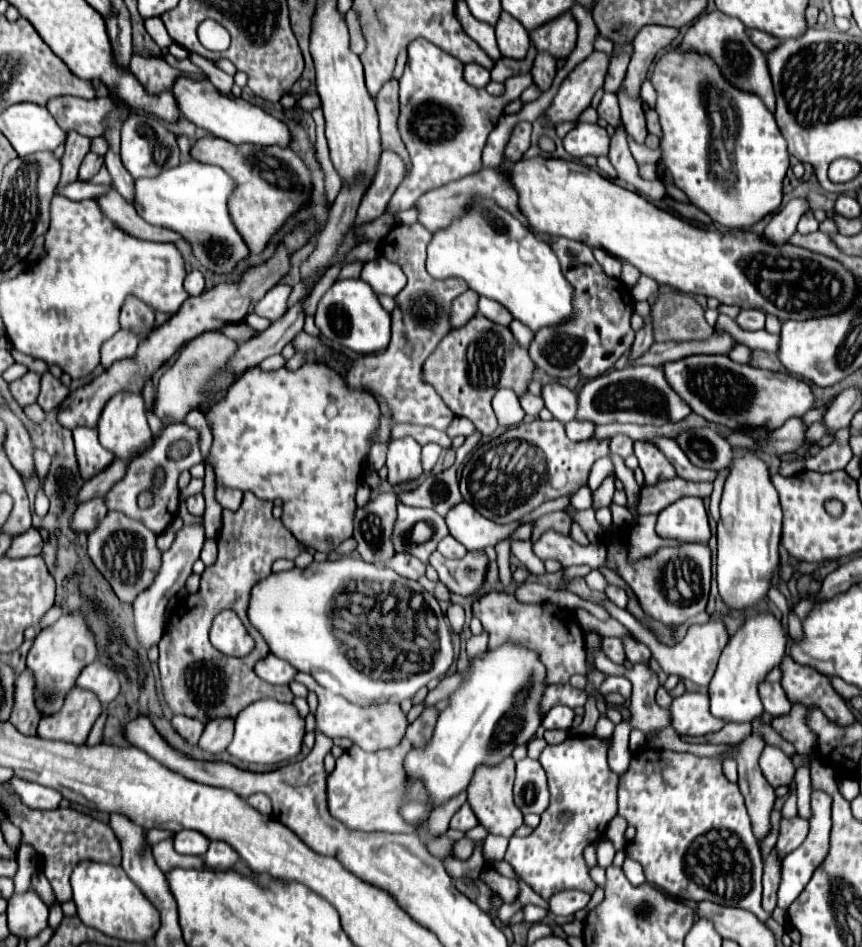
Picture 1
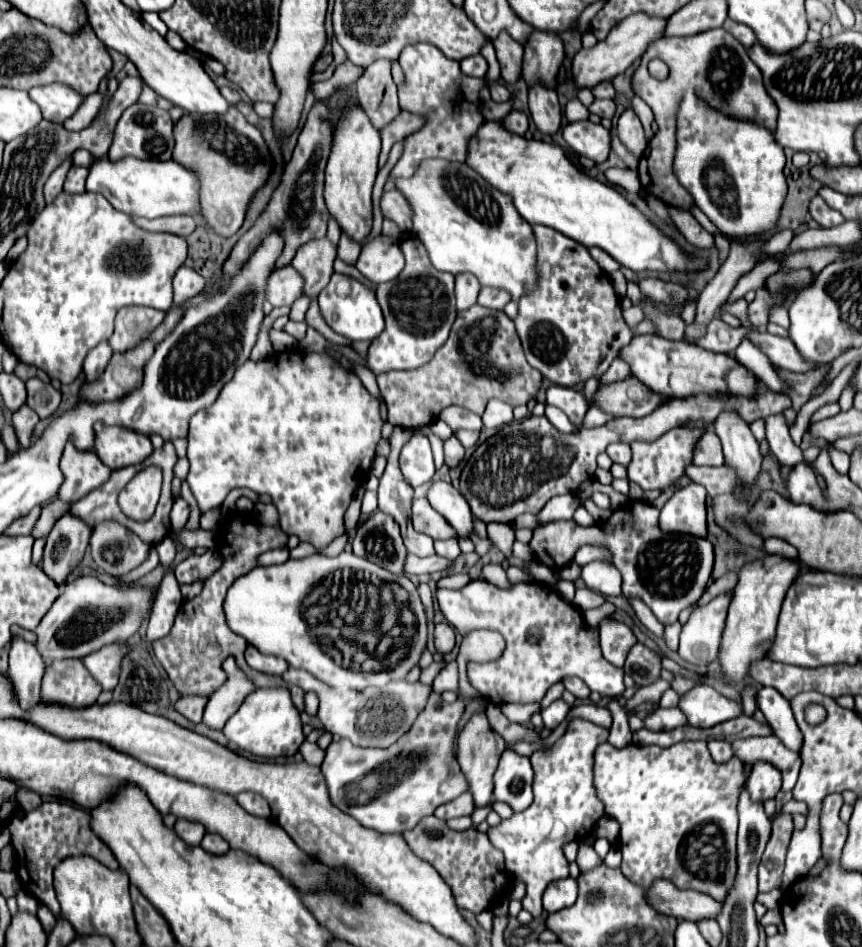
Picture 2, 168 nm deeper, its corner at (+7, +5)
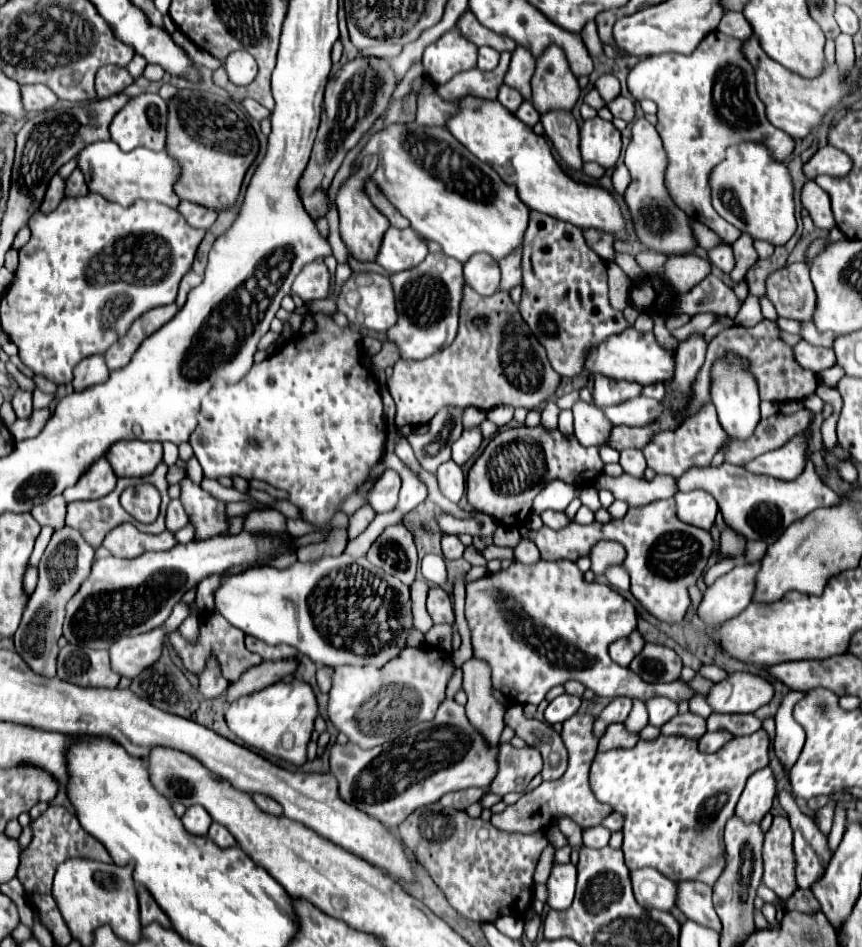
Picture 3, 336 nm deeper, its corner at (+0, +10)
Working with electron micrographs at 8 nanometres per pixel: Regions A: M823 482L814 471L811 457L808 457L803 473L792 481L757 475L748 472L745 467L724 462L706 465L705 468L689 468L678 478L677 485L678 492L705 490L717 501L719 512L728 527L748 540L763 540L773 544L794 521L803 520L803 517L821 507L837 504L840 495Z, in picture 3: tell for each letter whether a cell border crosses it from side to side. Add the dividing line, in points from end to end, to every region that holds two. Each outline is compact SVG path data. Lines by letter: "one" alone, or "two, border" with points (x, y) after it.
A: one

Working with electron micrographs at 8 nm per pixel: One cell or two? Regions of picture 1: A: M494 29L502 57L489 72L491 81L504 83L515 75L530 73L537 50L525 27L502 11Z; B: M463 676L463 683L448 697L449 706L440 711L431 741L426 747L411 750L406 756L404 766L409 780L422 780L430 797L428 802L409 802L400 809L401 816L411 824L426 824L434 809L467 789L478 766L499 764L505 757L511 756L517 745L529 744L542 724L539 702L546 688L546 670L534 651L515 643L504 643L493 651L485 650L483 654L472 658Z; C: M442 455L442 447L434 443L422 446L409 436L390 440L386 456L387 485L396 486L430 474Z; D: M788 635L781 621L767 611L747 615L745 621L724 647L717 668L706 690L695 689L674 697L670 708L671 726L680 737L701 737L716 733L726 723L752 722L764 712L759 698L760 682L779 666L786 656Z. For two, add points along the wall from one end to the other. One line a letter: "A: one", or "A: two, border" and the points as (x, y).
A: two, border (530, 41), (523, 58), (502, 57)
B: one
C: two, border (422, 446), (419, 451), (419, 463), (423, 474)
D: two, border (706, 689), (710, 712), (715, 716), (721, 717), (726, 722)

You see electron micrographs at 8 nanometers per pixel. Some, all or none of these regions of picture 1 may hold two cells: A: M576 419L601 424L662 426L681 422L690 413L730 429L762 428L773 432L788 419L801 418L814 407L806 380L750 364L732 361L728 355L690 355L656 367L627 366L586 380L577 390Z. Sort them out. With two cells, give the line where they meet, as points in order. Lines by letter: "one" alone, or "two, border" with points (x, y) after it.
A: two, border (660, 367), (666, 382), (688, 404), (692, 411)

